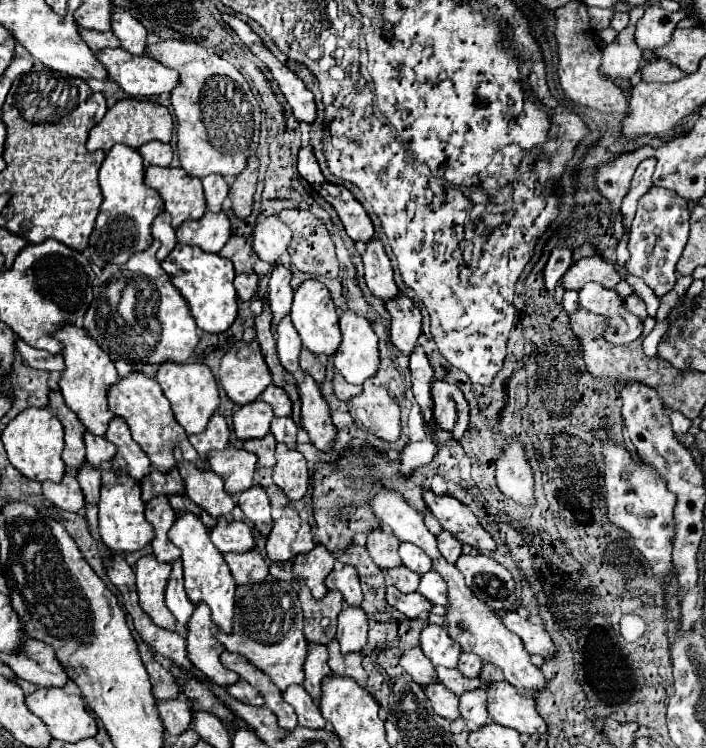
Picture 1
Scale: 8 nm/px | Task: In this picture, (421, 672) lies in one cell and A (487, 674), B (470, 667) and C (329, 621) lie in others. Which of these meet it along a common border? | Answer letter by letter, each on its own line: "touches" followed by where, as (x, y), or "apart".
A: apart
B: apart
C: apart

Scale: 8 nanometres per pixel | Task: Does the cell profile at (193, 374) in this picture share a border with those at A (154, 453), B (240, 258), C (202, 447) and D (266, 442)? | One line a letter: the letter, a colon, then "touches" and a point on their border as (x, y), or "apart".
A: touches (170, 407)
B: apart
C: touches (205, 426)
D: apart

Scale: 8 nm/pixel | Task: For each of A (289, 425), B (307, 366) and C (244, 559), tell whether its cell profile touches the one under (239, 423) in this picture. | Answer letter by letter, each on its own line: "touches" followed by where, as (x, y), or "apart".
A: touches (270, 423)
B: apart
C: apart

